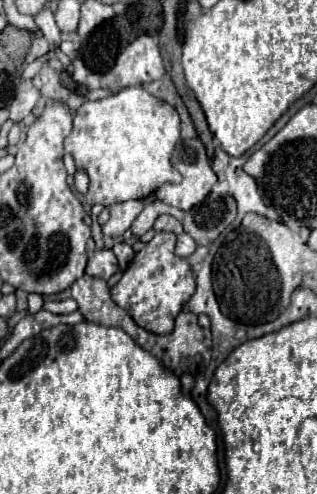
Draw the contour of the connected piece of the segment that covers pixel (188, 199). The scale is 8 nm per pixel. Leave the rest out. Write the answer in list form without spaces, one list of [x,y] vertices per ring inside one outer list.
[[[198,138],[180,140],[172,154],[172,166],[182,174],[182,182],[172,186],[164,184],[156,190],[156,200],[190,210],[200,204],[216,184],[216,174],[210,166],[206,150]]]

